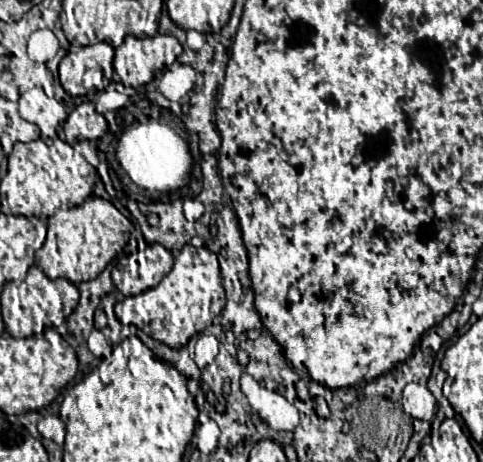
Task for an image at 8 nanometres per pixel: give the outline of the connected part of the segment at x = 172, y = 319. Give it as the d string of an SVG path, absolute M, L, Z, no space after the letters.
M185 245L175 257L171 273L153 289L139 295L125 297L115 305L115 315L124 325L135 325L149 337L165 343L171 349L187 345L187 341L201 333L213 317L225 307L225 291L221 285L217 257L207 247Z

